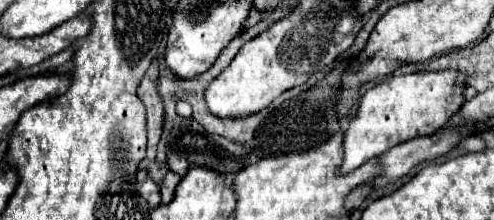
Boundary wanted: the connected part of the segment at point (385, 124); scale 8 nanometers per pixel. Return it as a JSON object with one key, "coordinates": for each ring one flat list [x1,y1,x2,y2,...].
{"coordinates":[[443,70,443,72,417,72,417,74,403,74,403,76,389,76,383,82,375,84,373,88,369,88,357,106,355,116,349,120,349,126,345,130,343,136,343,164,337,168,339,174,349,174,353,170,357,170,359,166,363,166,365,162,369,162,371,158,381,156,383,152,387,152,391,146,397,146,401,142,407,142,411,138,419,138,419,136,431,136,437,130,443,128,443,124,461,108,461,104,465,102,463,98,463,80,465,74,457,72,457,70]]}

